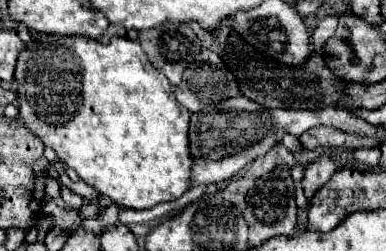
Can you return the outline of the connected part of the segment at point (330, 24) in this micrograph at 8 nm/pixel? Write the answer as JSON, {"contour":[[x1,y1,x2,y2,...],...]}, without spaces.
{"contour":[[329,16,325,18,313,32,313,46,315,46,315,52,321,52,323,50,323,44,335,34,337,30,337,16]]}

